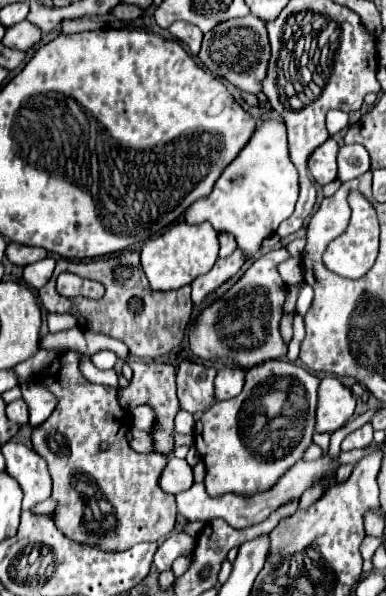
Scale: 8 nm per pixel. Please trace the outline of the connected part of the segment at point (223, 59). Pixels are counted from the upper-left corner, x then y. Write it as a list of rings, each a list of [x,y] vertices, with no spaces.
[[[244,16],[218,24],[214,30],[204,34],[204,42],[198,58],[210,72],[226,78],[236,88],[250,94],[262,92],[262,82],[266,78],[268,60],[270,60],[270,44],[264,22],[258,20],[256,16]]]

